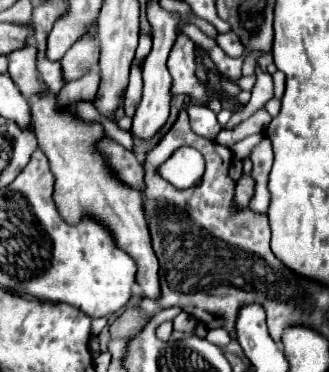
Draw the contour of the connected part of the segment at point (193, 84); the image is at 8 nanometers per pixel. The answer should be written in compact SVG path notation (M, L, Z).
M180 34L176 38L176 44L172 46L170 58L168 58L168 70L174 78L174 86L172 92L174 94L186 94L196 98L198 102L206 100L206 88L204 84L194 76L196 70L196 62L194 62L194 42Z

